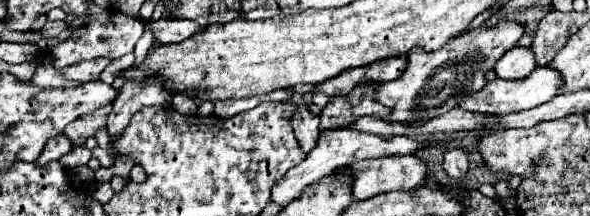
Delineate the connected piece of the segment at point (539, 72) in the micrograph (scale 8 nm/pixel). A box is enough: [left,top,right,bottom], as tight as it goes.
[460,66,564,116]

